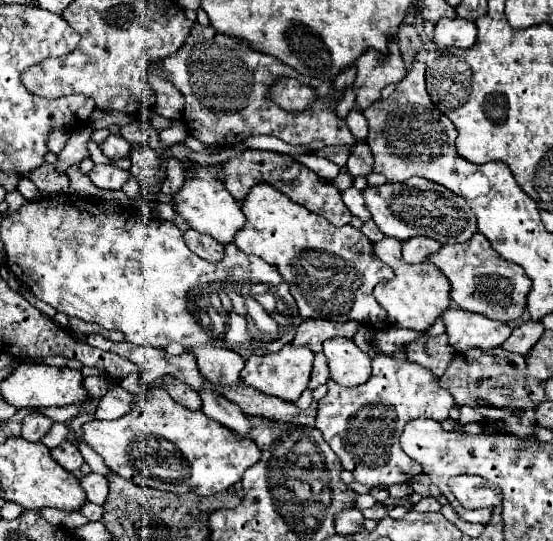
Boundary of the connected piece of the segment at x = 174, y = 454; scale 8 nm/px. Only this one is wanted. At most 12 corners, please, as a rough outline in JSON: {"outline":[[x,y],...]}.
{"outline":[[163,388],[83,440],[121,478],[219,494],[261,458],[251,438]]}

